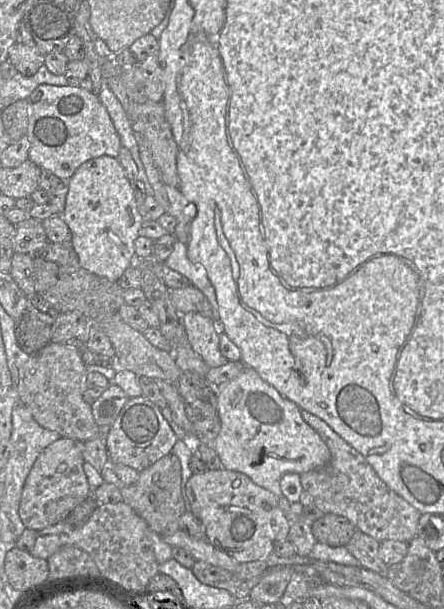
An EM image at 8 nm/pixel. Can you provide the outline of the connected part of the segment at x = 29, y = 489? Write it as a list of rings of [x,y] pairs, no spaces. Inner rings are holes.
[[[60,437],[39,455],[23,487],[19,516],[27,529],[39,531],[59,523],[90,496],[89,484],[83,469],[83,442]]]

